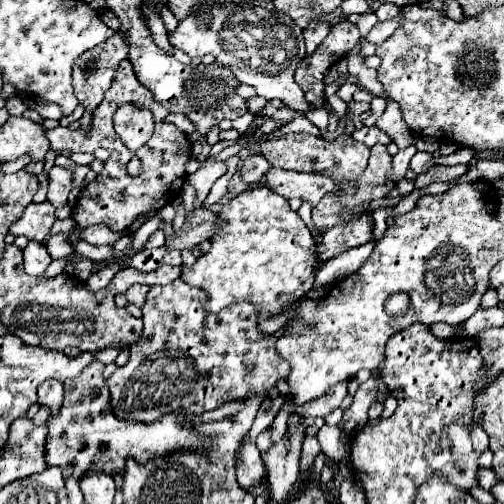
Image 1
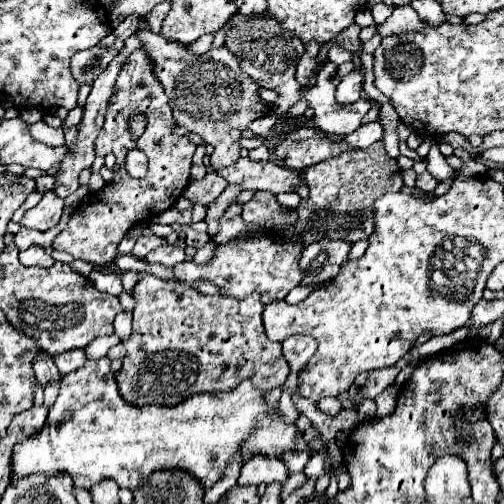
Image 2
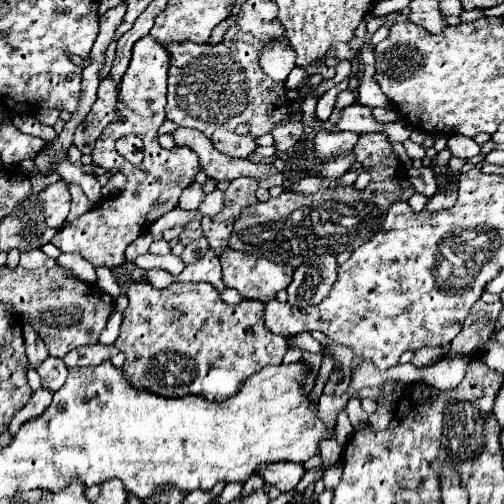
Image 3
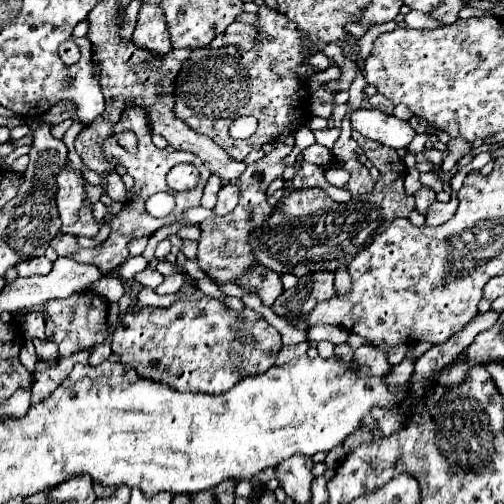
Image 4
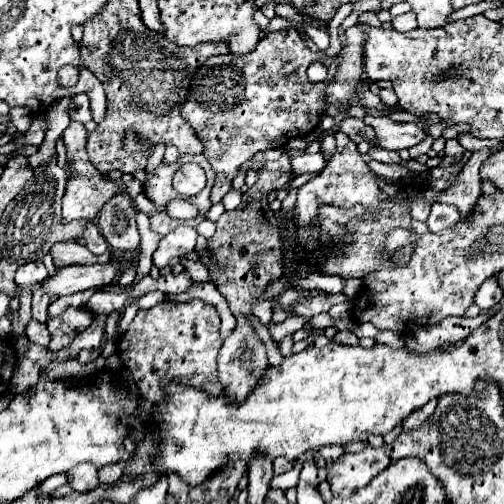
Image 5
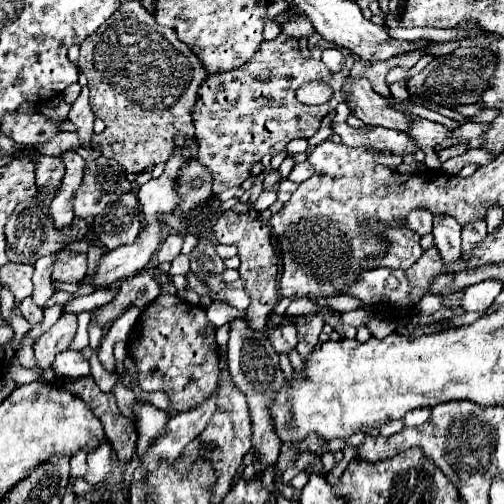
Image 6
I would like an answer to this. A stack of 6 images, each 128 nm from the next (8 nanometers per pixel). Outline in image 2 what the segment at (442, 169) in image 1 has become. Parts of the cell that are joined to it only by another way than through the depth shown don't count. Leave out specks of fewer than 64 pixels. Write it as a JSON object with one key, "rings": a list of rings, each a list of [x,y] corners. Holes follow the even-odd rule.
{"rings":[[[430,172],[418,174],[418,178],[416,178],[416,188],[426,190],[426,192],[432,192],[436,188],[436,184],[438,184],[438,180],[434,176],[430,176]]]}

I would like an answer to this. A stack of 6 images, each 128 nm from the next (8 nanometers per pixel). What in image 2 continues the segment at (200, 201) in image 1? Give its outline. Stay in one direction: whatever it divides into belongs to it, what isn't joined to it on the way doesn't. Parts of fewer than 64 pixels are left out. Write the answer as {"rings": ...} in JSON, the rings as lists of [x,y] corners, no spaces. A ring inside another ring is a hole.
{"rings":[[[142,16],[136,36],[140,36],[142,48],[152,60],[152,72],[156,72],[156,80],[160,80],[166,96],[170,98],[168,104],[176,122],[214,146],[214,154],[210,156],[210,172],[236,164],[240,158],[238,140],[242,130],[246,130],[252,120],[270,112],[270,106],[258,96],[260,84],[240,70],[236,56],[224,46],[202,56],[194,56],[188,46],[164,40],[164,36],[154,34]],[[212,94],[224,96],[212,98]]]}

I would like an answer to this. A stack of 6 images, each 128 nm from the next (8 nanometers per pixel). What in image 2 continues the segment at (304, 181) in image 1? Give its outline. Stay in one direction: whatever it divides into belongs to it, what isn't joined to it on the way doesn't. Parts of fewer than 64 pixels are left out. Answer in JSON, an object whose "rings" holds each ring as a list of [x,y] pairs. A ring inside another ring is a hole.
{"rings":[[[240,158],[234,166],[218,170],[228,184],[240,184],[244,190],[266,190],[272,194],[296,192],[302,184],[300,172],[292,172],[288,168],[276,166],[274,162],[252,162],[248,158]]]}

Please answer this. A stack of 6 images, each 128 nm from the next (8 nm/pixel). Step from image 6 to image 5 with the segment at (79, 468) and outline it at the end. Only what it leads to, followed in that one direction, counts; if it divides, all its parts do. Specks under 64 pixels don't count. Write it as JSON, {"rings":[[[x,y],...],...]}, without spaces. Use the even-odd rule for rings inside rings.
{"rings":[[[66,473],[51,476],[39,485],[37,495],[40,497],[45,494],[52,494],[57,488],[67,483],[68,476]]]}

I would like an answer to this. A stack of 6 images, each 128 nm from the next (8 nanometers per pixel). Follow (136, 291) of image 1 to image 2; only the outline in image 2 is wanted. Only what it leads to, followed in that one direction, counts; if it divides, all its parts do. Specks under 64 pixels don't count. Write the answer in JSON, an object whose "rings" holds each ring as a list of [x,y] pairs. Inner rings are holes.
{"rings":[[[124,272],[124,274],[122,274],[122,286],[124,286],[124,292],[126,292],[126,294],[132,294],[138,280],[140,280],[140,272]]]}

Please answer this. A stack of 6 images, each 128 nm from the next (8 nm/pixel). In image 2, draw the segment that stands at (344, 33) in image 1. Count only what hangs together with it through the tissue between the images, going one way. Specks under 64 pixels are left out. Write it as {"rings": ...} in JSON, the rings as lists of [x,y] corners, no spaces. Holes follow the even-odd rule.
{"rings":[[[352,24],[352,28],[348,28],[348,32],[344,32],[344,36],[336,36],[336,40],[332,40],[332,44],[348,50],[348,52],[358,52],[360,48],[360,26]]]}

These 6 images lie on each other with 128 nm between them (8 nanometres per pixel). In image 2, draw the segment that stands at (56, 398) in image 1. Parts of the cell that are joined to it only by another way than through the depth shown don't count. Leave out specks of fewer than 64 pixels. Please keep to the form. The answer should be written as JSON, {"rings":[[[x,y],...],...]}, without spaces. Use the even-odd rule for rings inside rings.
{"rings":[[[42,354],[38,356],[38,360],[34,362],[34,372],[36,372],[36,378],[38,378],[38,384],[42,388],[46,388],[48,384],[52,382],[58,382],[62,378],[62,374],[58,372],[56,364],[52,362],[52,358],[48,354]]]}

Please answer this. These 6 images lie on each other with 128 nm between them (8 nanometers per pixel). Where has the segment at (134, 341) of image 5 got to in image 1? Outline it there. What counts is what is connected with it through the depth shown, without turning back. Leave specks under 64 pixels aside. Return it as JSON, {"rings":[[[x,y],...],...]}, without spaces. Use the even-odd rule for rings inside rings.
{"rings":[[[174,280],[168,286],[152,286],[148,292],[146,304],[142,308],[144,316],[144,332],[142,340],[130,348],[130,360],[126,366],[118,368],[108,380],[110,390],[110,404],[112,412],[122,420],[132,422],[156,422],[164,414],[184,412],[200,416],[210,412],[230,400],[248,398],[250,394],[268,392],[280,378],[286,378],[290,366],[280,354],[276,352],[272,338],[262,336],[258,332],[256,310],[252,304],[242,302],[224,308],[220,314],[208,314],[204,310],[206,294],[200,288],[188,286],[184,280]],[[248,364],[254,364],[254,370],[248,370]]]}

